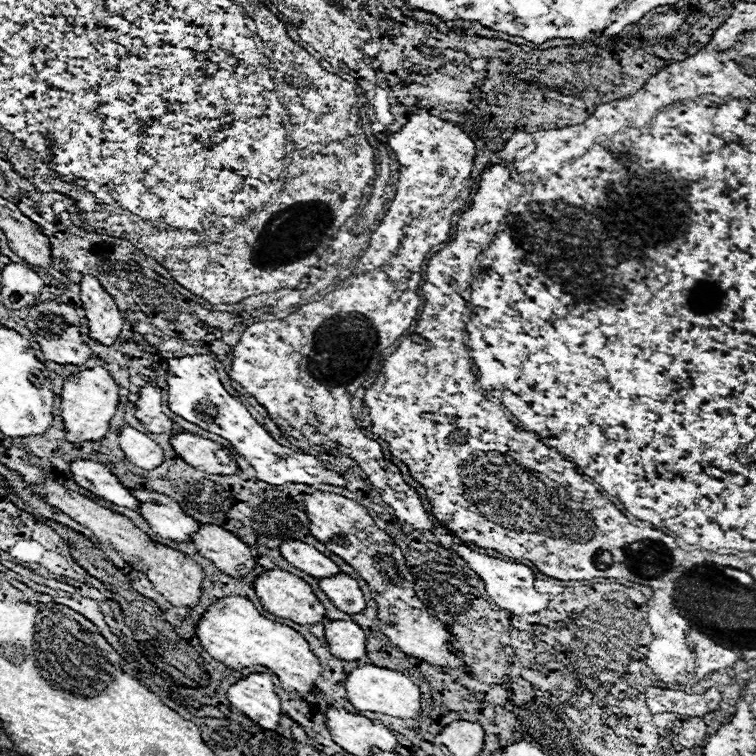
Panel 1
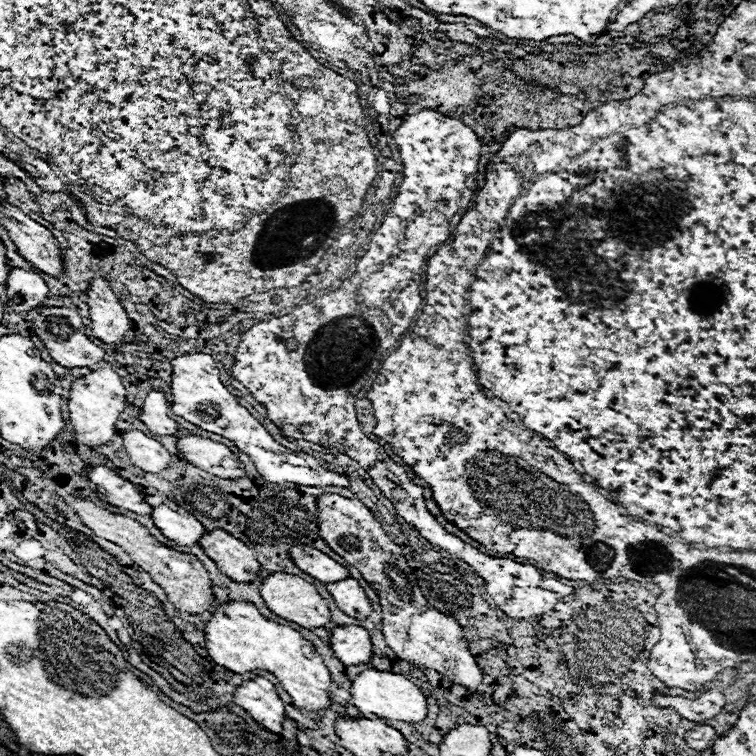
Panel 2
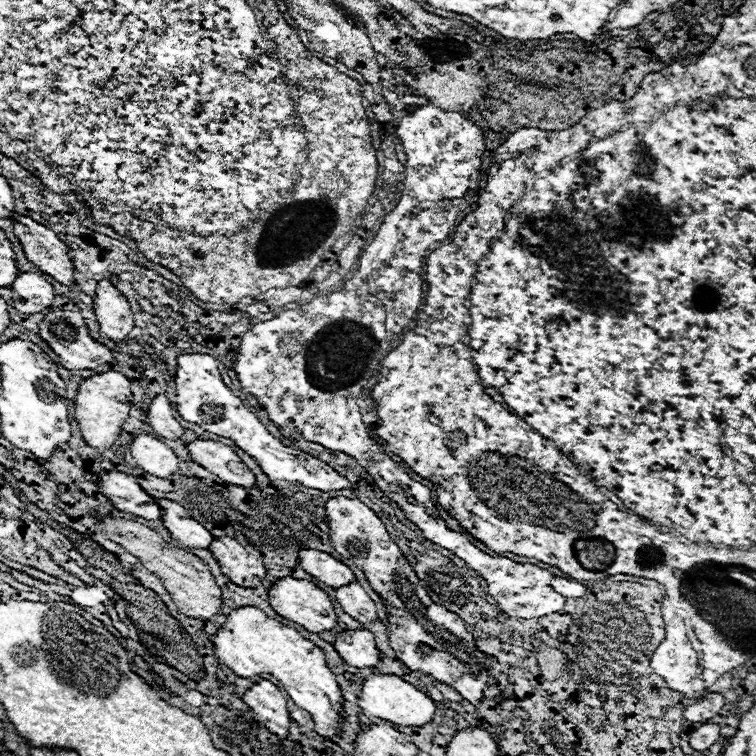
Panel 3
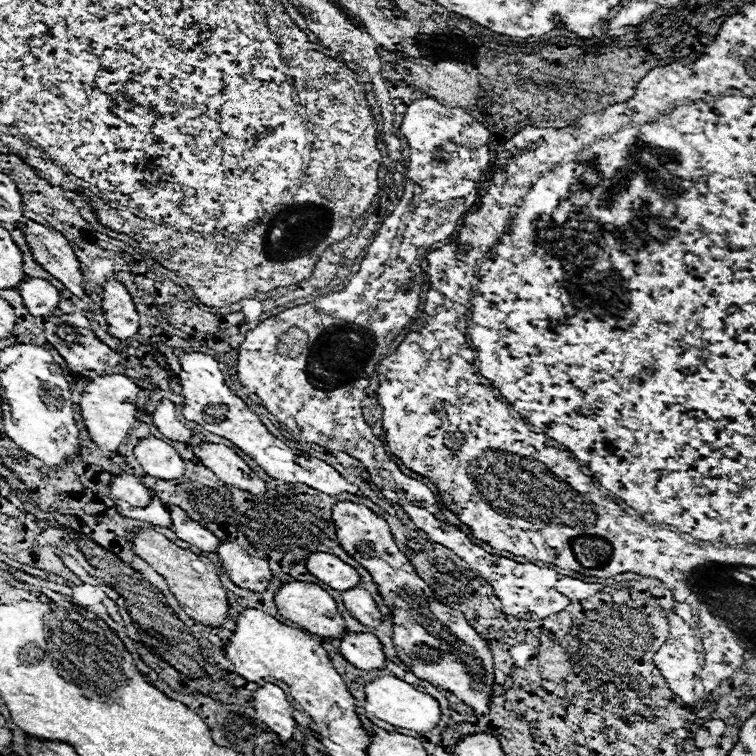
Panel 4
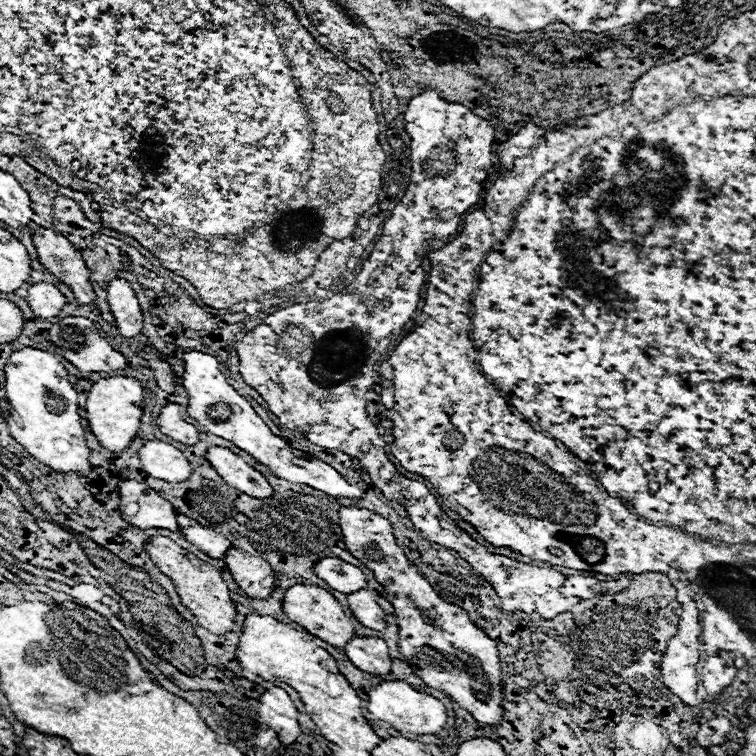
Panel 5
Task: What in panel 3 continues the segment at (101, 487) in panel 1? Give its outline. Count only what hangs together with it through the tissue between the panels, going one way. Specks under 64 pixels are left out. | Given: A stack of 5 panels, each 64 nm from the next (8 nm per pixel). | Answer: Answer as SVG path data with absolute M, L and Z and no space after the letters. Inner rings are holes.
M104 472L100 486L102 494L114 504L116 510L130 512L154 522L162 520L162 508L156 504L156 498L148 496L134 476L128 476L124 472Z

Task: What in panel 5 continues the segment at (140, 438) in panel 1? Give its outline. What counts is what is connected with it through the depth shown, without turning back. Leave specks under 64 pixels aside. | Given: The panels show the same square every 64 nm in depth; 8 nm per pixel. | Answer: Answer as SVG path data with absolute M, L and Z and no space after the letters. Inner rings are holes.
M150 440L146 442L138 458L144 466L144 470L150 476L156 476L158 480L168 480L168 482L184 482L192 474L190 462L184 458L184 454L174 448L168 442L162 440Z

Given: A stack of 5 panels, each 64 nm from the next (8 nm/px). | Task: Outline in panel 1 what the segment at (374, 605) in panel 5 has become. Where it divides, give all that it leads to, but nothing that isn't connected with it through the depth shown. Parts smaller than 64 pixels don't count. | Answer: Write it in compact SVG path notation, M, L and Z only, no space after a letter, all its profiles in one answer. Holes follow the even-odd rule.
M348 574L322 578L320 590L334 602L336 608L344 610L346 614L360 614L366 608L366 598L358 588L358 582Z

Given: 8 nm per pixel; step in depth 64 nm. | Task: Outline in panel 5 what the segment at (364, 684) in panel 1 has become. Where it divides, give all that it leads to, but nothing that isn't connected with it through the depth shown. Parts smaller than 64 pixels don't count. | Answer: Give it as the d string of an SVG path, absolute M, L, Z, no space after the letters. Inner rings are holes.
M386 680L370 690L368 694L368 712L372 712L378 720L388 722L394 730L406 734L436 734L448 722L448 712L440 700L430 694L418 692L402 680Z

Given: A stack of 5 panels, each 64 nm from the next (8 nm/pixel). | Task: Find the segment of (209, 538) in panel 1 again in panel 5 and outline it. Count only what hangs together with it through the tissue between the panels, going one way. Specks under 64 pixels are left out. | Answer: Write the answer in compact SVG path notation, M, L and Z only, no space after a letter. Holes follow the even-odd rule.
M230 548L224 562L232 572L236 584L250 598L266 600L276 588L276 572L264 558L252 556L240 548Z

